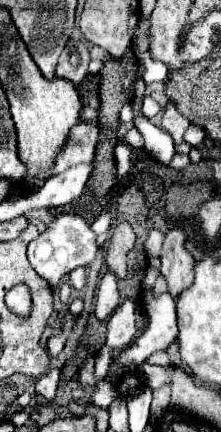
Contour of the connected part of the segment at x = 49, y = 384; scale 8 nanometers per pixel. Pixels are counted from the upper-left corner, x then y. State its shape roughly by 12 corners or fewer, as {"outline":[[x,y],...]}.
{"outline":[[50,368],[38,378],[36,392],[46,400],[56,396],[60,370]]}

